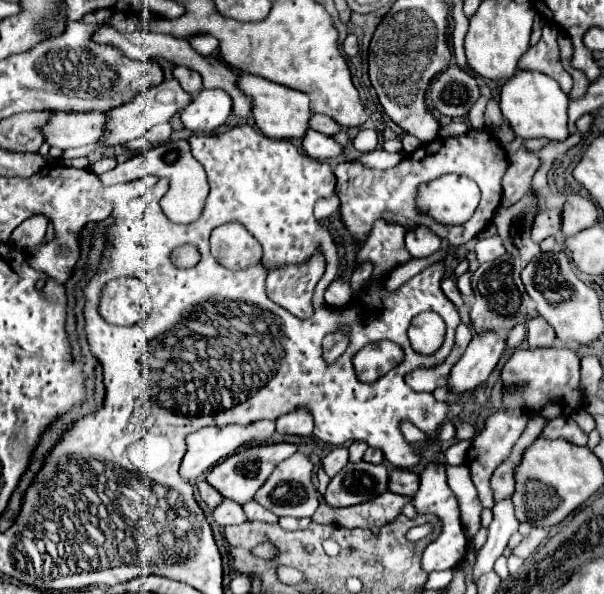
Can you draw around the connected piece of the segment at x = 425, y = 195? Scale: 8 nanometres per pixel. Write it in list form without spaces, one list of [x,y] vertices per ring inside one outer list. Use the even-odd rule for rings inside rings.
[[[446,174],[428,186],[420,186],[420,208],[428,210],[436,222],[466,222],[480,202],[480,188],[464,176]]]

